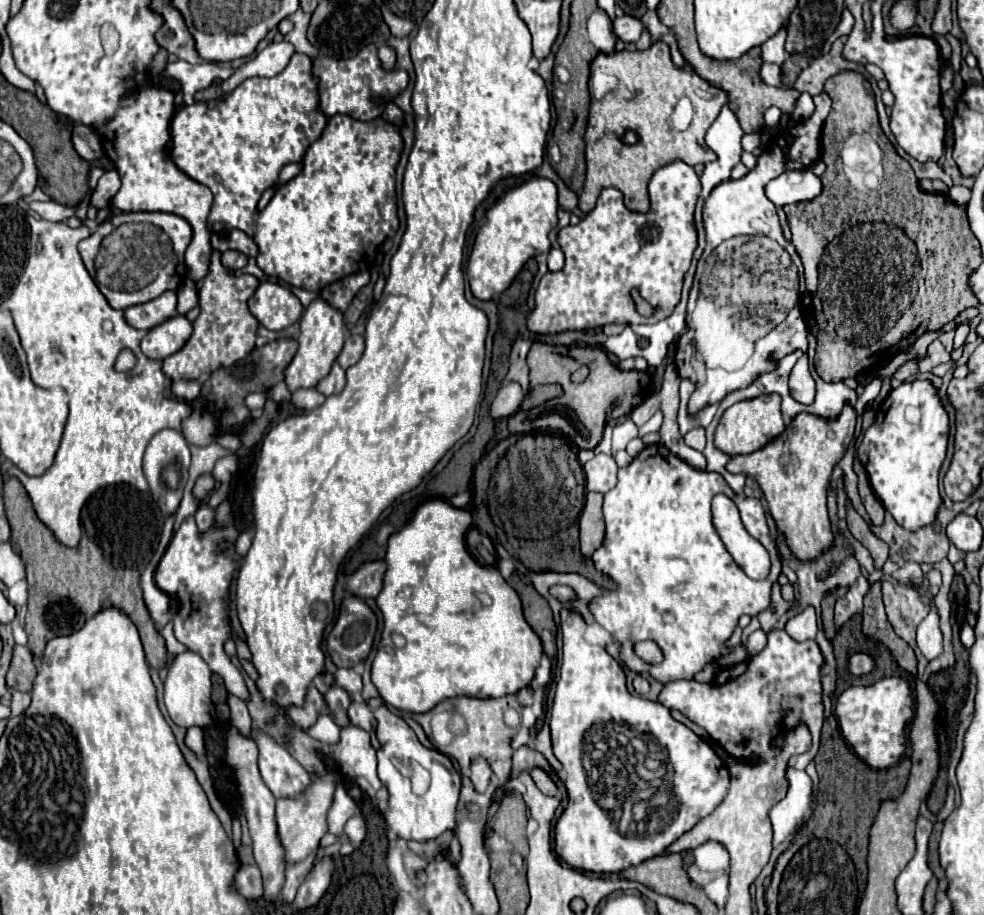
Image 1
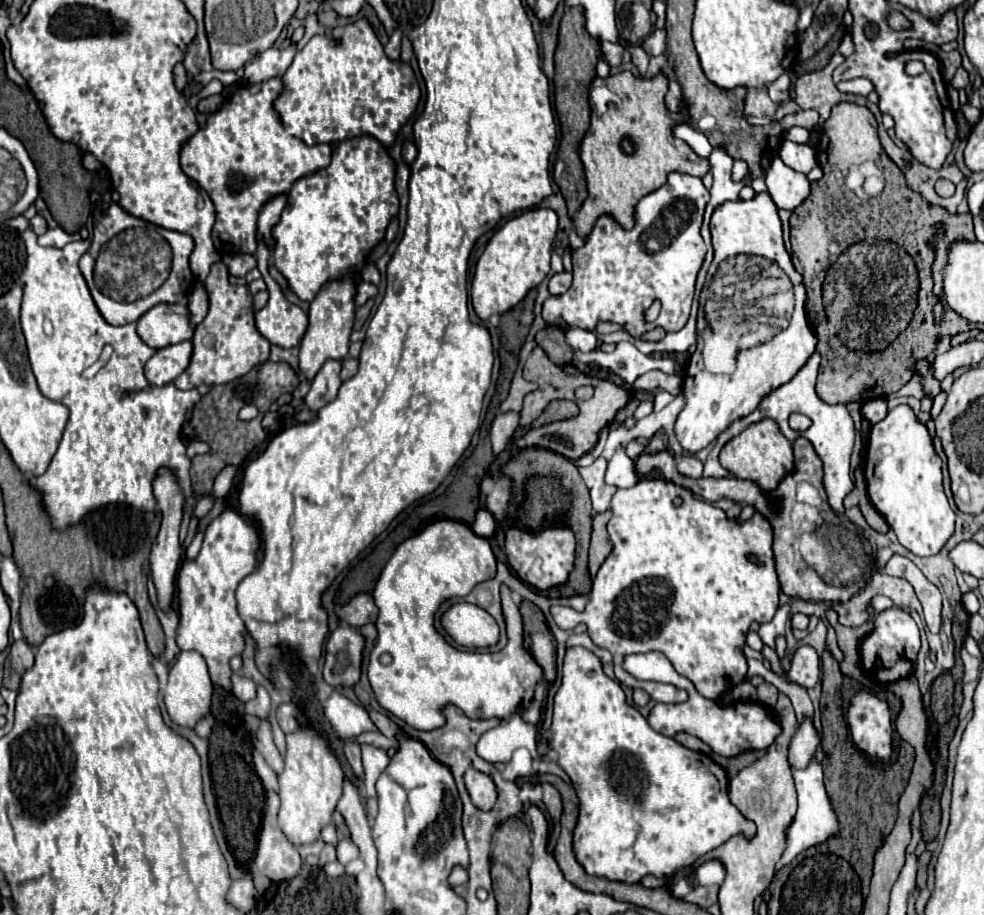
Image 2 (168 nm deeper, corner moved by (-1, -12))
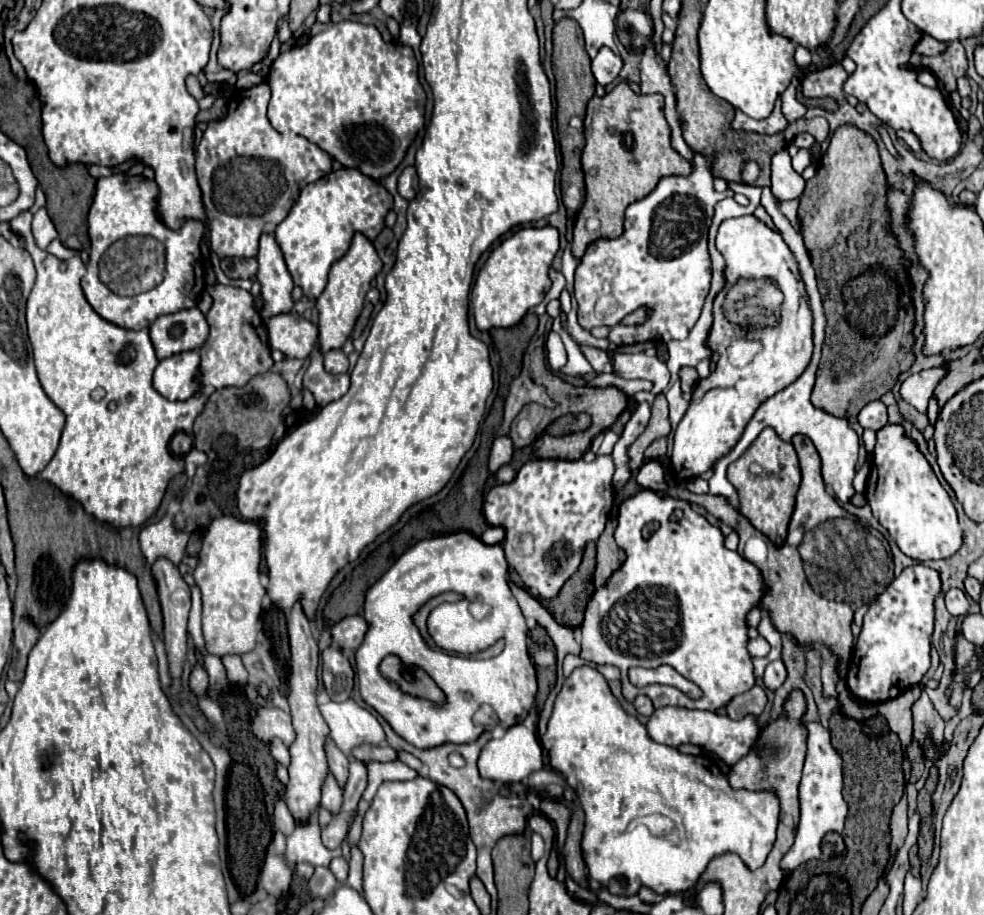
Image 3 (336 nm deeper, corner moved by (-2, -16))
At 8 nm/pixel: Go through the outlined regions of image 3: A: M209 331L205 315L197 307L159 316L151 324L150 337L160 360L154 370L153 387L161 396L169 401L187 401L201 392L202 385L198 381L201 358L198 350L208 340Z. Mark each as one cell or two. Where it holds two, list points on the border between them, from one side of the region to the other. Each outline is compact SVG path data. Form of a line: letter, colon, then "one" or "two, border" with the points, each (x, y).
A: two, border (197, 351), (195, 349), (180, 351), (164, 357), (160, 361)

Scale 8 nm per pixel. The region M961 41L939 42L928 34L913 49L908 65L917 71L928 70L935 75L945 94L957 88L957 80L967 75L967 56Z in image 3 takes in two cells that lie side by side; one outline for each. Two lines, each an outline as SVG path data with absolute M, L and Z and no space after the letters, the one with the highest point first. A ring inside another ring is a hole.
M922 33L922 38L914 47L913 53L921 54L921 56L939 56L945 52L945 48L947 48L946 42L939 42L928 34Z
M954 40L947 43L945 52L939 56L921 56L913 53L908 65L917 71L928 70L935 75L939 86L945 94L957 88L957 80L967 75L967 56L961 41Z

